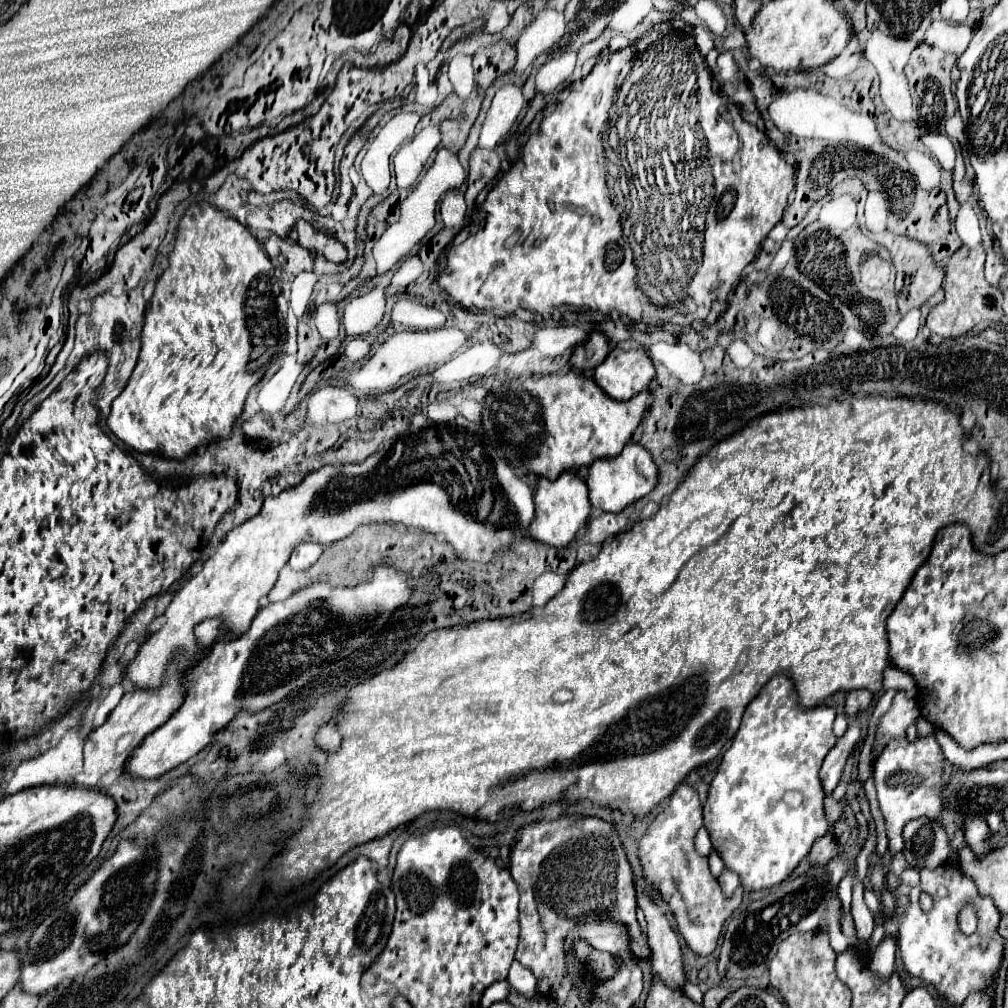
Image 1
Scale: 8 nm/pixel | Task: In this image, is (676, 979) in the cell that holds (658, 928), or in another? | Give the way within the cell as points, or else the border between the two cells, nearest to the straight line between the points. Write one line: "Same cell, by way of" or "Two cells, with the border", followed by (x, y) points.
Same cell, by way of (660, 954), (666, 971)

